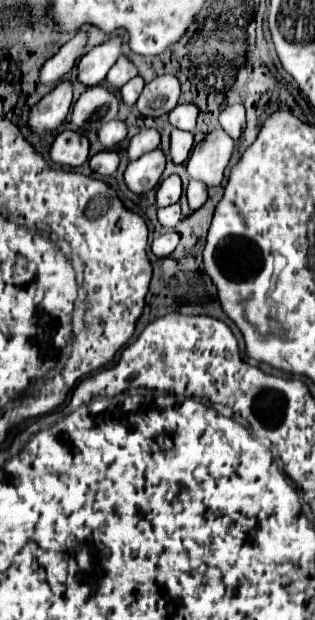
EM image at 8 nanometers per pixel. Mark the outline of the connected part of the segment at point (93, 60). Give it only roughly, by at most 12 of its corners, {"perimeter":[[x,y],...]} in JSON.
{"perimeter":[[110,36],[82,56],[78,80],[100,84],[122,54],[122,38]]}

